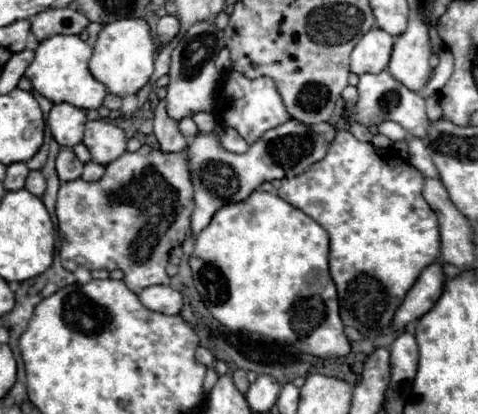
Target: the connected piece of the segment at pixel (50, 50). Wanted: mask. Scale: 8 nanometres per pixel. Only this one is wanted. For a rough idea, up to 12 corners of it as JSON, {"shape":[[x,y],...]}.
{"shape":[[77,35],[37,45],[25,75],[53,103],[99,109],[107,87]]}

